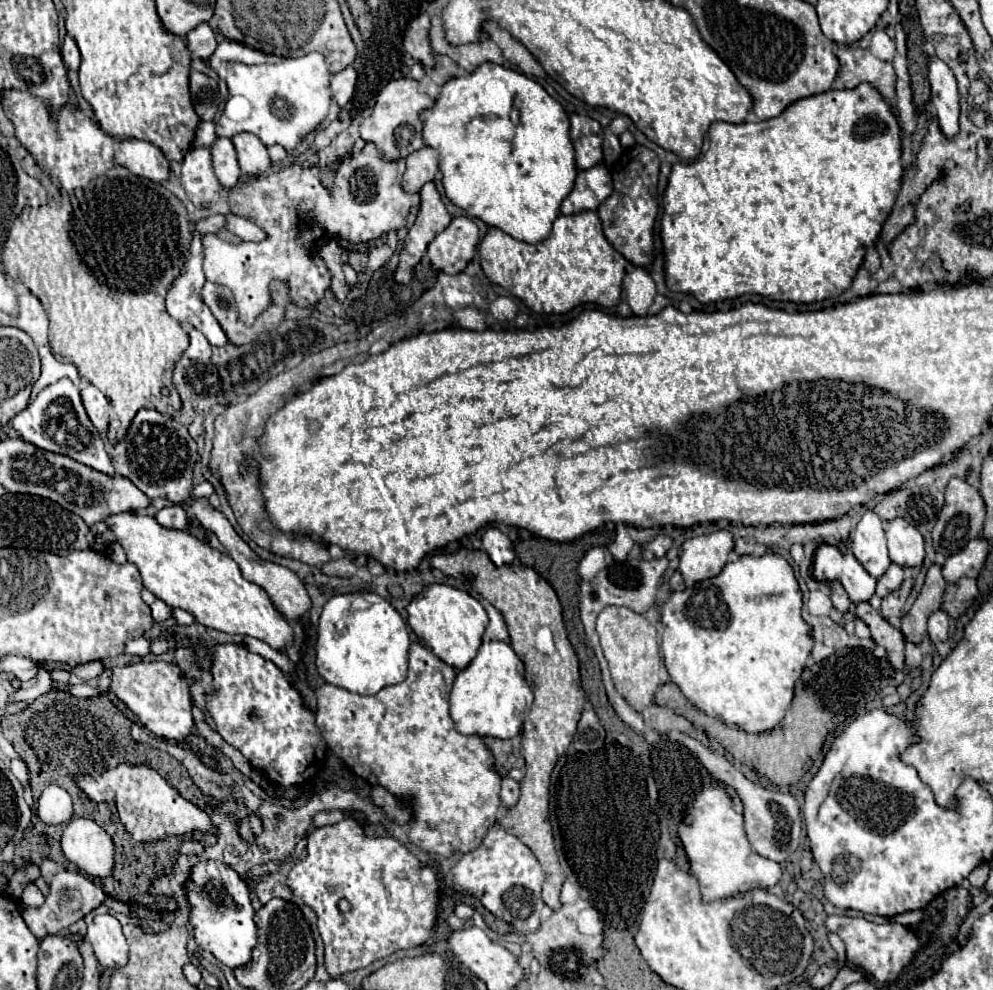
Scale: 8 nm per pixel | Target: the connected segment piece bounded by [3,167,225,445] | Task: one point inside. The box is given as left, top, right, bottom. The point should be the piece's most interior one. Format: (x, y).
(136, 236)

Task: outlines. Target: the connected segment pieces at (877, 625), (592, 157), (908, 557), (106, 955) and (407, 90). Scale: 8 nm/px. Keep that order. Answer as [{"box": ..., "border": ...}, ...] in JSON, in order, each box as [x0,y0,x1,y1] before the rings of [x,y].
[{"box":[855,603,905,671],"border":[[[859,603],[855,607],[855,613],[869,625],[873,641],[887,649],[887,657],[891,665],[899,671],[905,671],[905,635],[899,629],[895,629],[881,615],[881,611],[873,609],[869,603]]]},{"box":[571,115,603,169],"border":[[[571,115],[571,143],[575,147],[575,163],[579,169],[589,169],[597,165],[603,157],[603,129],[587,115]]]},{"box":[885,517,925,567],"border":[[[897,517],[885,525],[889,557],[901,567],[921,567],[925,557],[923,535],[909,525],[905,519]]]},{"box":[87,915,129,969],"border":[[[95,915],[87,925],[87,941],[101,967],[119,969],[127,963],[129,945],[121,931],[121,923],[113,915]]]},{"box":[361,77,433,161],"border":[[[405,77],[405,79],[397,79],[391,81],[379,95],[377,95],[377,103],[373,107],[373,113],[363,121],[361,125],[361,137],[369,143],[375,143],[379,155],[385,161],[393,161],[393,159],[403,159],[407,155],[411,155],[413,151],[421,149],[425,143],[421,139],[421,121],[419,121],[419,111],[423,111],[425,107],[431,107],[433,99],[425,93],[419,93],[417,81]]]}]

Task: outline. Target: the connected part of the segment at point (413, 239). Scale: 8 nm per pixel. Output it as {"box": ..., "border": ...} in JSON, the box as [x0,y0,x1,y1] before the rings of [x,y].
{"box":[399,183,451,271],"border":[[[425,183],[425,187],[421,189],[419,215],[407,233],[399,267],[405,271],[415,267],[421,261],[421,257],[427,253],[427,247],[433,241],[433,237],[441,233],[449,223],[451,223],[451,215],[447,213],[435,189],[435,183]]]}

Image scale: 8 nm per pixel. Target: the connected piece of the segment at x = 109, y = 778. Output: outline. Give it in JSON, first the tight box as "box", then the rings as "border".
{"box":[77,765,215,841],"border":[[[117,765],[99,777],[77,777],[77,785],[87,793],[89,799],[101,803],[115,803],[121,823],[133,835],[135,841],[157,841],[167,835],[183,835],[189,831],[215,831],[211,817],[183,799],[157,771],[145,765]]]}

